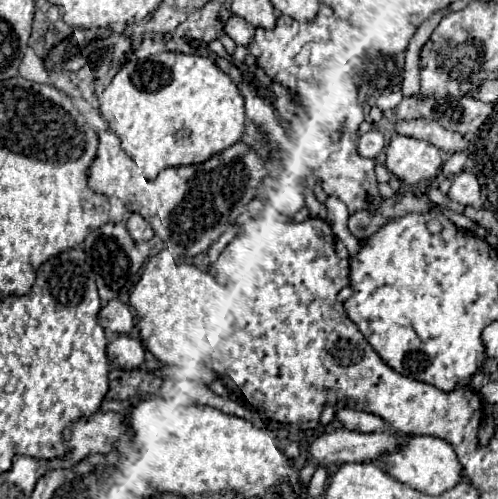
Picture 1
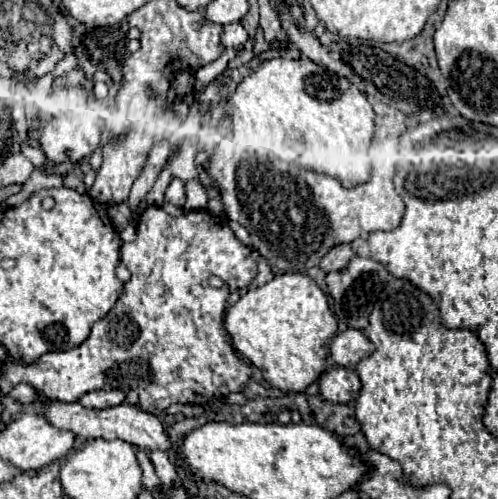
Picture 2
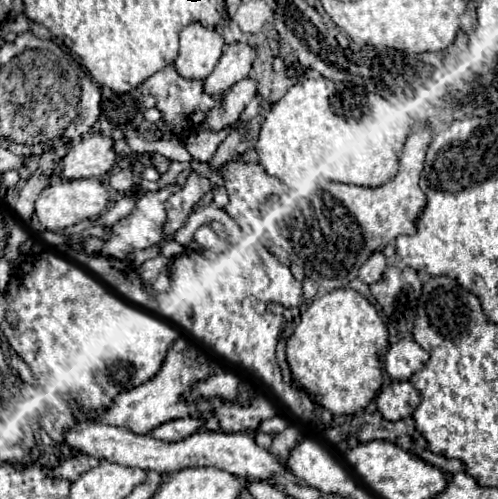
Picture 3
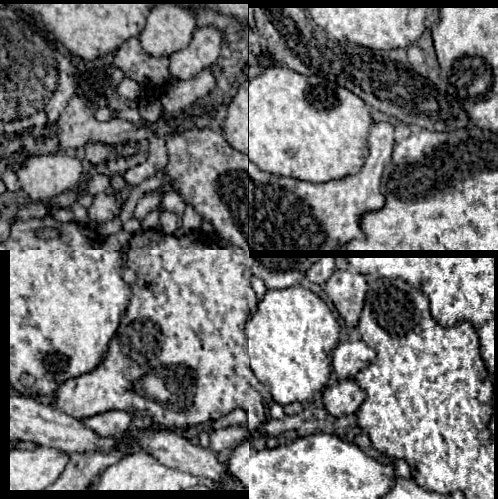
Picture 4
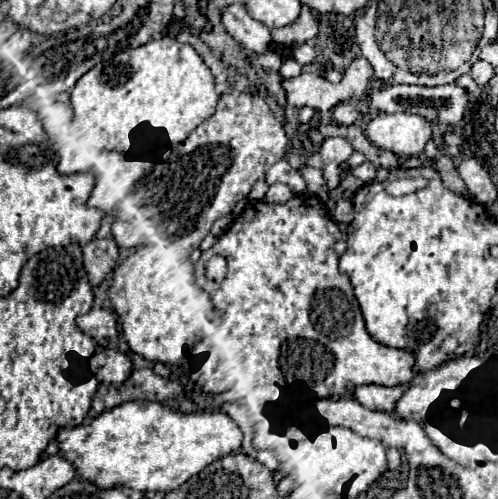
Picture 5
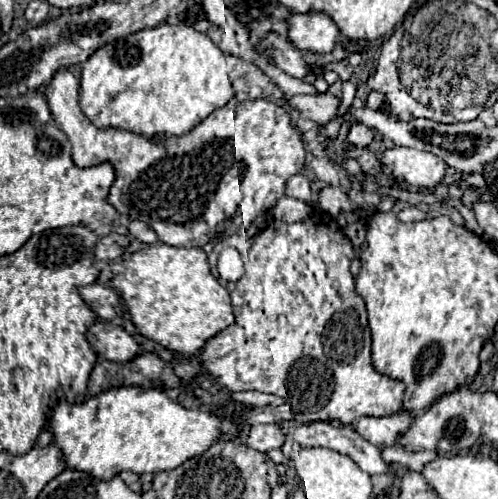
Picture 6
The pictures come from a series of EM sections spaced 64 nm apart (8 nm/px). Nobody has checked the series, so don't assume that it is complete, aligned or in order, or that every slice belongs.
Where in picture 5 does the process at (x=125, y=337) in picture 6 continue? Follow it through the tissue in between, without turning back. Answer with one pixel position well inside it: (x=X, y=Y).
(x=109, y=366)

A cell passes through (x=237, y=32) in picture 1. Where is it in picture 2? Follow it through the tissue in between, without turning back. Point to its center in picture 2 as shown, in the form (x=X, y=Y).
(x=234, y=37)

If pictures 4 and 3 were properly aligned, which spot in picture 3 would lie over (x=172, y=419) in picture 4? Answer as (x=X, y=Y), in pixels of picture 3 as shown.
(x=240, y=419)

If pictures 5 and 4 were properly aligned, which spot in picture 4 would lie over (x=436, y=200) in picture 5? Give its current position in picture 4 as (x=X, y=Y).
(x=16, y=248)

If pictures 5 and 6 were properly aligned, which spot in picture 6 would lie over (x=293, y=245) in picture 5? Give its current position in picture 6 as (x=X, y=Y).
(x=310, y=268)

